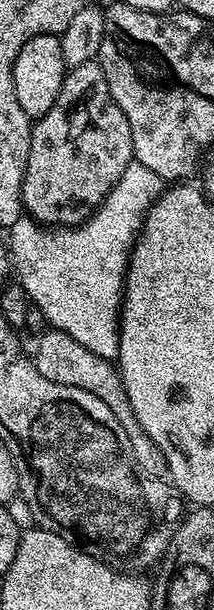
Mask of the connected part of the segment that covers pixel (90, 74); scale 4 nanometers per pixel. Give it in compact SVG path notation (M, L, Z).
M94 60L82 66L72 67L65 75L63 88L59 92L59 96L55 100L51 112L47 112L42 118L36 119L32 123L32 127L31 148L27 156L27 172L23 176L23 188L21 189L21 205L24 213L32 218L33 221L41 223L46 228L72 228L84 223L86 220L92 218L95 211L94 208L100 206L105 198L117 189L117 184L127 172L127 168L134 165L135 162L131 128L127 124L127 116L123 116L119 104L115 104L115 100L111 96L111 88L107 88L107 76L103 76L103 68L100 61Z

